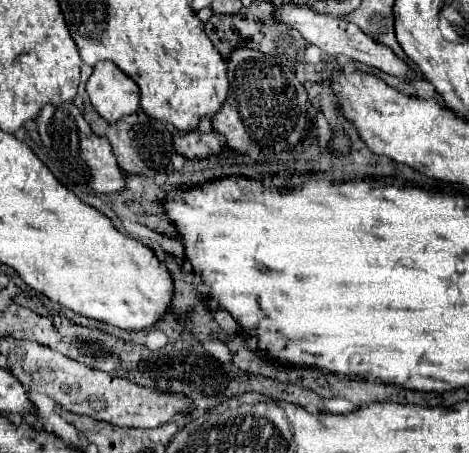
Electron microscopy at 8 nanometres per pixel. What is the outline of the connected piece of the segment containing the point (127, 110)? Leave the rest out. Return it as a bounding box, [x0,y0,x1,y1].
[86,61,140,123]

